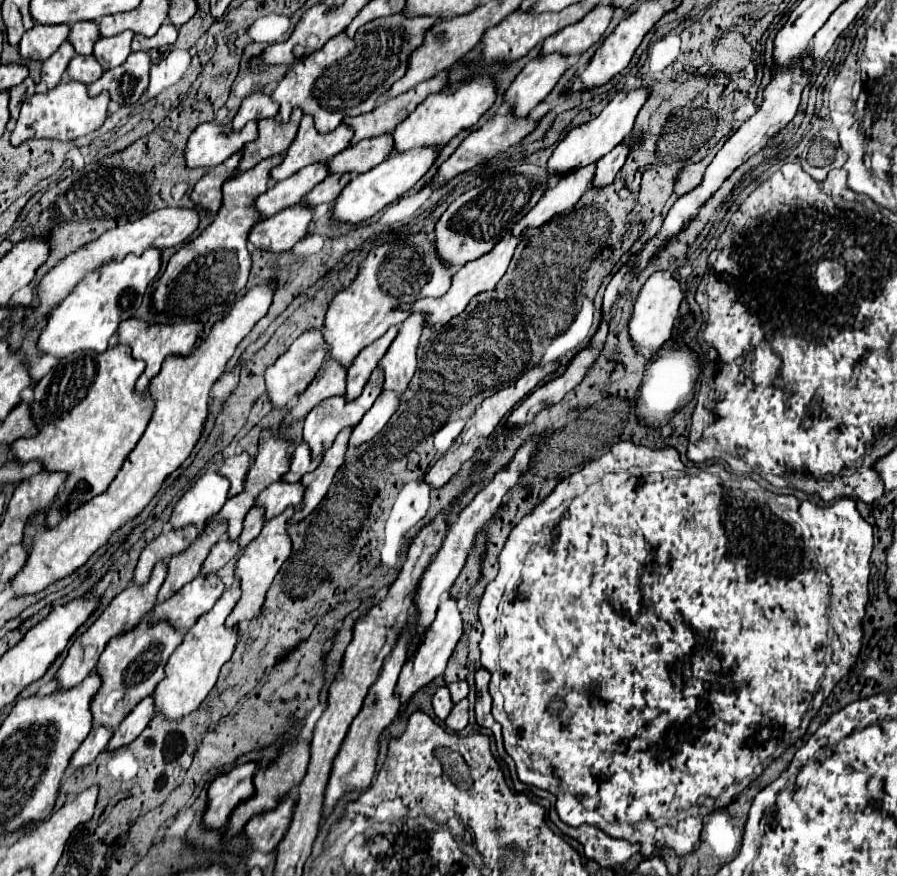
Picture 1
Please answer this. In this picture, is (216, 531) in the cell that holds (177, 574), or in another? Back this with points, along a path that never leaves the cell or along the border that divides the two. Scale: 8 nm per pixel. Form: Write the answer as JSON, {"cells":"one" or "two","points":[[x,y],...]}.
{"cells":"one","points":[[194,552]]}

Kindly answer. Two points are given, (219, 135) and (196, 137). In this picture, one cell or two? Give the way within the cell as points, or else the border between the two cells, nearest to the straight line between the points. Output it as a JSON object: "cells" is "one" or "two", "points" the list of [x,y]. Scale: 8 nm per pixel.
{"cells":"one","points":[[218,142],[209,135]]}

